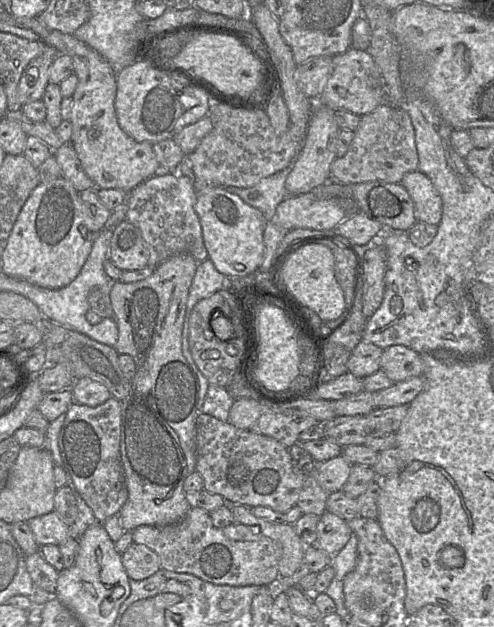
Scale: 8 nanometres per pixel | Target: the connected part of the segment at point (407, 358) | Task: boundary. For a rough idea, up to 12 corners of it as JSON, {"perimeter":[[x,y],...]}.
{"perimeter":[[383,350],[381,370],[394,383],[423,374],[419,353]]}

